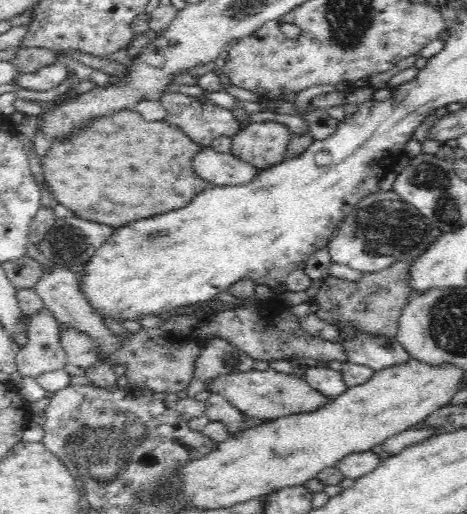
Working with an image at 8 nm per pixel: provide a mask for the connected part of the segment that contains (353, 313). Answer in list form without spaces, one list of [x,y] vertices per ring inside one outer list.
[[[396,261],[392,266],[382,270],[364,273],[364,276],[356,281],[328,275],[322,280],[320,289],[313,297],[318,305],[316,316],[331,325],[353,323],[356,330],[362,333],[394,337],[399,328],[402,308],[408,304],[412,296],[411,288],[407,283],[411,262]]]

